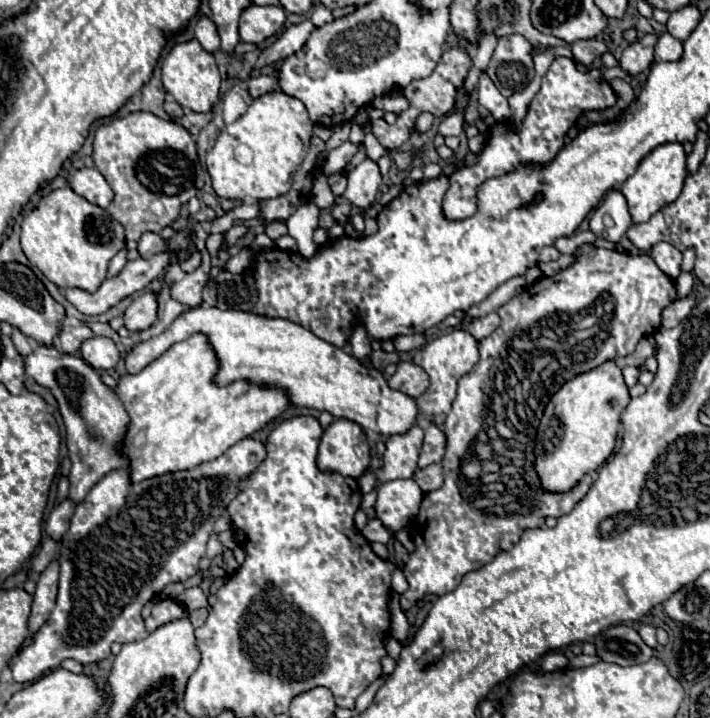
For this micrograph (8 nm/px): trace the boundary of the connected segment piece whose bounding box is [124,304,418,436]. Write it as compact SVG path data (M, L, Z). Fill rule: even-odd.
M204 304L188 308L162 334L138 342L124 358L126 370L130 374L138 374L172 344L198 332L208 338L208 344L218 358L218 372L214 378L218 386L246 380L256 386L278 388L284 390L288 400L296 406L326 410L336 418L352 420L364 430L372 430L382 436L404 434L418 420L416 402L404 392L392 390L376 368L364 366L342 348L324 342L300 324L284 318L264 318L252 312L220 310Z

